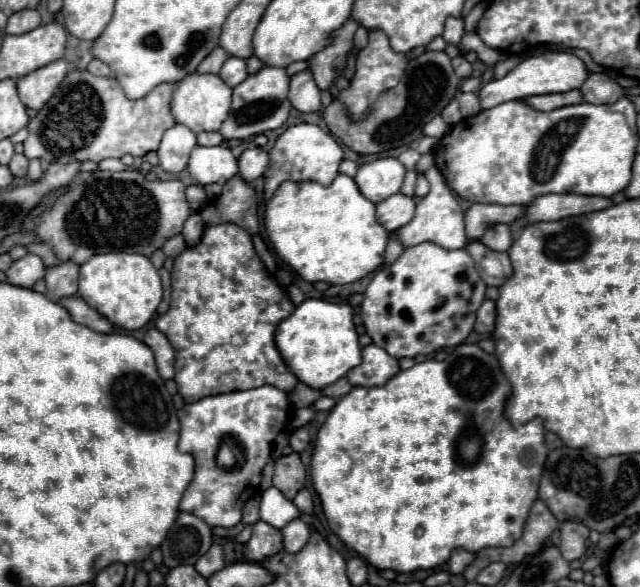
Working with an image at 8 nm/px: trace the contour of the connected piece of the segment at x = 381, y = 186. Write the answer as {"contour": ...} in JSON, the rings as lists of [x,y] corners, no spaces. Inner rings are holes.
{"contour":[[[386,157],[360,165],[354,179],[360,191],[364,191],[368,199],[372,199],[372,203],[380,203],[400,191],[404,175],[404,165],[398,159]]]}

